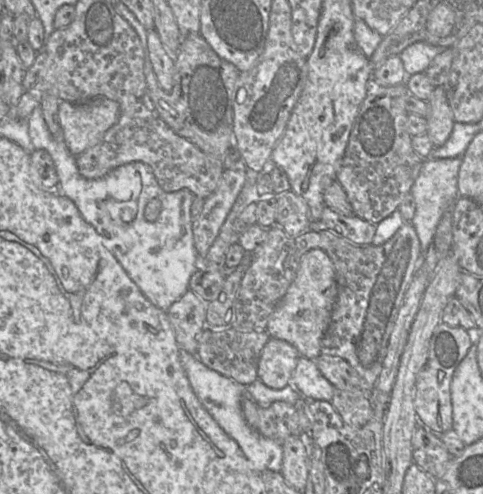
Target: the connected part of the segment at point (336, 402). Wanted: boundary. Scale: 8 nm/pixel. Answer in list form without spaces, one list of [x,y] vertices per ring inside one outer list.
[[[335,388],[330,402],[341,415],[343,422],[349,426],[362,427],[373,417],[369,396],[360,390]]]

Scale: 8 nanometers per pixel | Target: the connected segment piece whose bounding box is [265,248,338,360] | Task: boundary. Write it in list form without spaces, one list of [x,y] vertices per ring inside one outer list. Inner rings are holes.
[[[310,249],[302,256],[295,278],[269,317],[266,332],[271,338],[293,345],[301,356],[315,360],[321,354],[321,339],[329,326],[337,292],[332,261],[322,249]]]

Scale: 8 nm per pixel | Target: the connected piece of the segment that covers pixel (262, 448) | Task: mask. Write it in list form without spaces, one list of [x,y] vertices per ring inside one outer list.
[[[179,351],[181,366],[188,378],[190,386],[198,400],[219,424],[219,426],[239,445],[253,468],[262,473],[265,470],[281,472],[282,443],[266,438],[253,429],[245,420],[242,411],[242,400],[246,387],[204,365],[195,354]]]

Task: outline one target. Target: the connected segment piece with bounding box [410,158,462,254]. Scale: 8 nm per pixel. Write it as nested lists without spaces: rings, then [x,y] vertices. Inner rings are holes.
[[[426,158],[423,161],[418,177],[411,187],[410,193],[415,199],[416,211],[410,222],[419,238],[422,254],[428,249],[444,212],[452,208],[453,215],[453,205],[459,197],[458,173],[461,163],[462,158]]]

